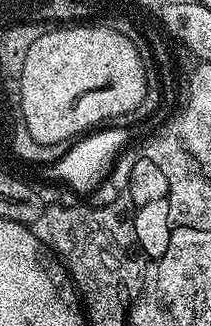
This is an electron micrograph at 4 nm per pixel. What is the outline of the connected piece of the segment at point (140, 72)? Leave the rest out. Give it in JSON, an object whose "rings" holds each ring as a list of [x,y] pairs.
{"rings":[[[68,24],[63,28],[45,29],[26,55],[22,73],[22,115],[25,116],[30,136],[40,145],[72,140],[101,124],[111,123],[114,116],[122,116],[138,108],[148,90],[147,72],[139,56],[139,48],[122,33],[111,30],[105,24]]]}

